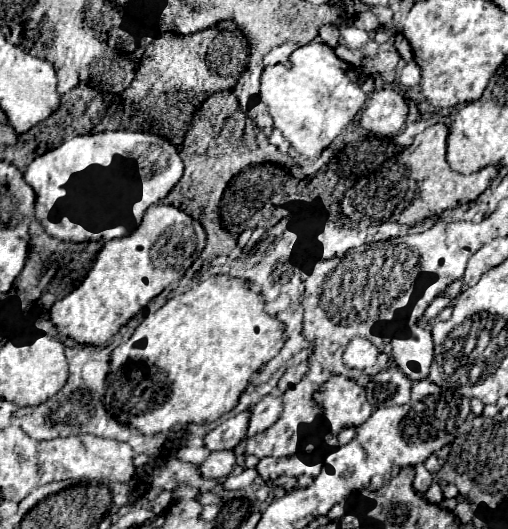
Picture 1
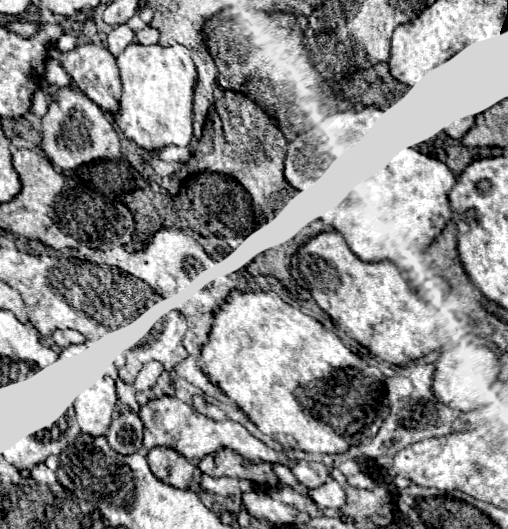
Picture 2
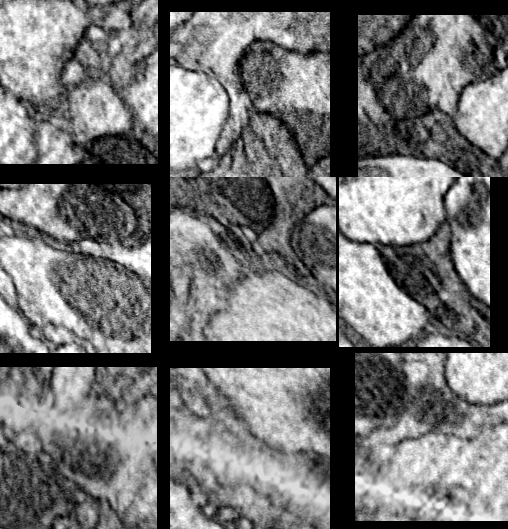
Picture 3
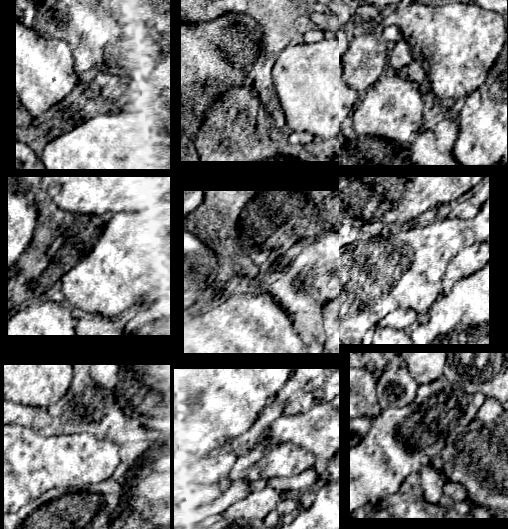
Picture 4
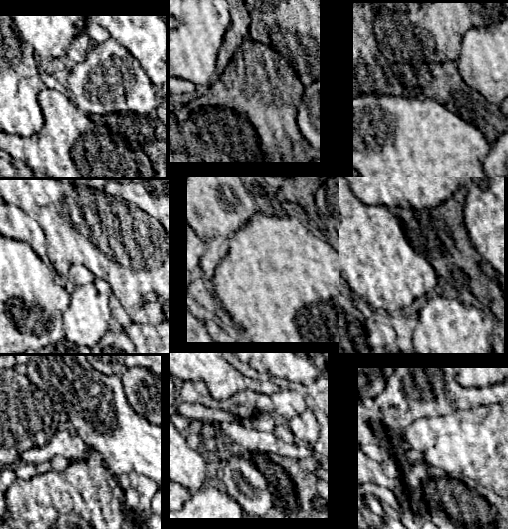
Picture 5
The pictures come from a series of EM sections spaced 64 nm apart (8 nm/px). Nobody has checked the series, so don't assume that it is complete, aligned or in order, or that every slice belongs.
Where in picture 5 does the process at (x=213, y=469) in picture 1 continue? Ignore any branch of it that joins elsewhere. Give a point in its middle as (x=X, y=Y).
(x=305, y=427)

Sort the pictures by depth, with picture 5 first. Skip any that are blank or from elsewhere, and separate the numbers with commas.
5, 2, 4, 3, 1

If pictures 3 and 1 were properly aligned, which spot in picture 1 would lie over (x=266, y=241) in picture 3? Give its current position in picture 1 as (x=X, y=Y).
(x=228, y=243)

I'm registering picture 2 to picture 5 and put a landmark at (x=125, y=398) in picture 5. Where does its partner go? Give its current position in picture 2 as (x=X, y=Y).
(x=150, y=475)

